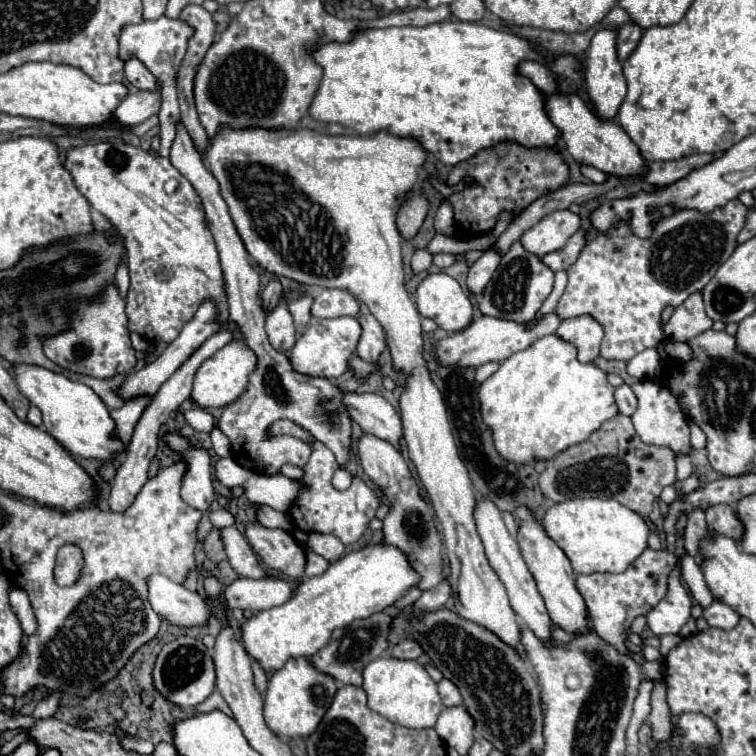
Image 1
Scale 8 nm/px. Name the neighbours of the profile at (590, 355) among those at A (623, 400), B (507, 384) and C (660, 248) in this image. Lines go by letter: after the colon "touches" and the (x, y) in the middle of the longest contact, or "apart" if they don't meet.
A: apart
B: touches (575, 349)
C: touches (596, 322)

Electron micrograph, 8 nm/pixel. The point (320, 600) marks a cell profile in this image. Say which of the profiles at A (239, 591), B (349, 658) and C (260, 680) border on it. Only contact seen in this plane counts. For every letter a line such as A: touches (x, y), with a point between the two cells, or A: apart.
A: touches (280, 603)
B: touches (362, 619)
C: touches (261, 667)

